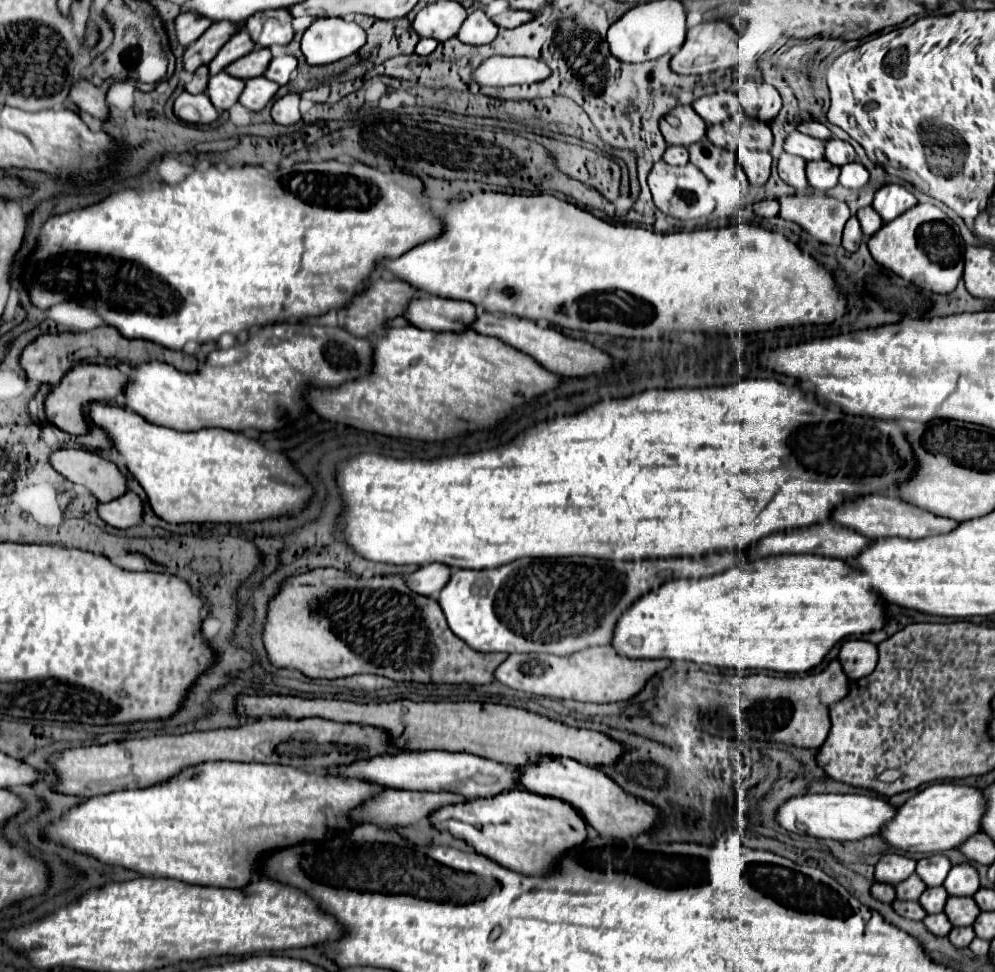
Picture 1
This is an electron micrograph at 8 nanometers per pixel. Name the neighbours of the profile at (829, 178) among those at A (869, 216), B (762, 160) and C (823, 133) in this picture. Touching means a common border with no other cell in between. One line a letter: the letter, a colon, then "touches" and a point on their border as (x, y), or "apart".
A: apart
B: apart
C: apart

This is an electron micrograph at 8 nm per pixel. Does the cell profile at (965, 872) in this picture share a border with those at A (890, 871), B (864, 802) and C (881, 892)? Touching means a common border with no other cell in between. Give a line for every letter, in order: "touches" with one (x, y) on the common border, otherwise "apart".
A: apart
B: apart
C: apart

